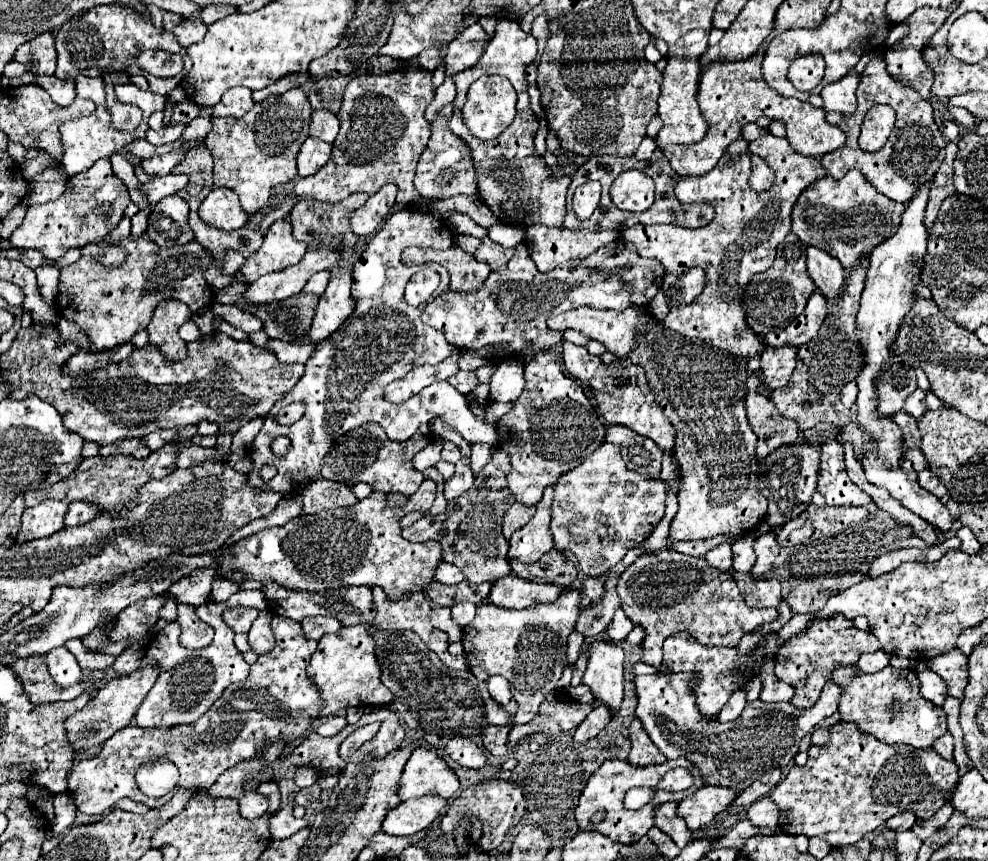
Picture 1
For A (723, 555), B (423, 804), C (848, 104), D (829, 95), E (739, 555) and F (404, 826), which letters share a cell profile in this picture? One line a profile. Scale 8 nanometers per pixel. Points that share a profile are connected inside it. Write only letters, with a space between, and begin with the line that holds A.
A
B F
C D
E

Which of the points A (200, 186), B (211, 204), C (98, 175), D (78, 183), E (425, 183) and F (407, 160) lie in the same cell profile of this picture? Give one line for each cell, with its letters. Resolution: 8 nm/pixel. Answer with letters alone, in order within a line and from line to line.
A
B
C D
E
F

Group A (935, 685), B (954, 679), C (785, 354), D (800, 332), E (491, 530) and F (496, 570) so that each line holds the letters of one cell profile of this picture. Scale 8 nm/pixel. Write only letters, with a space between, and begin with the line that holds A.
A
B
C
D
E F

